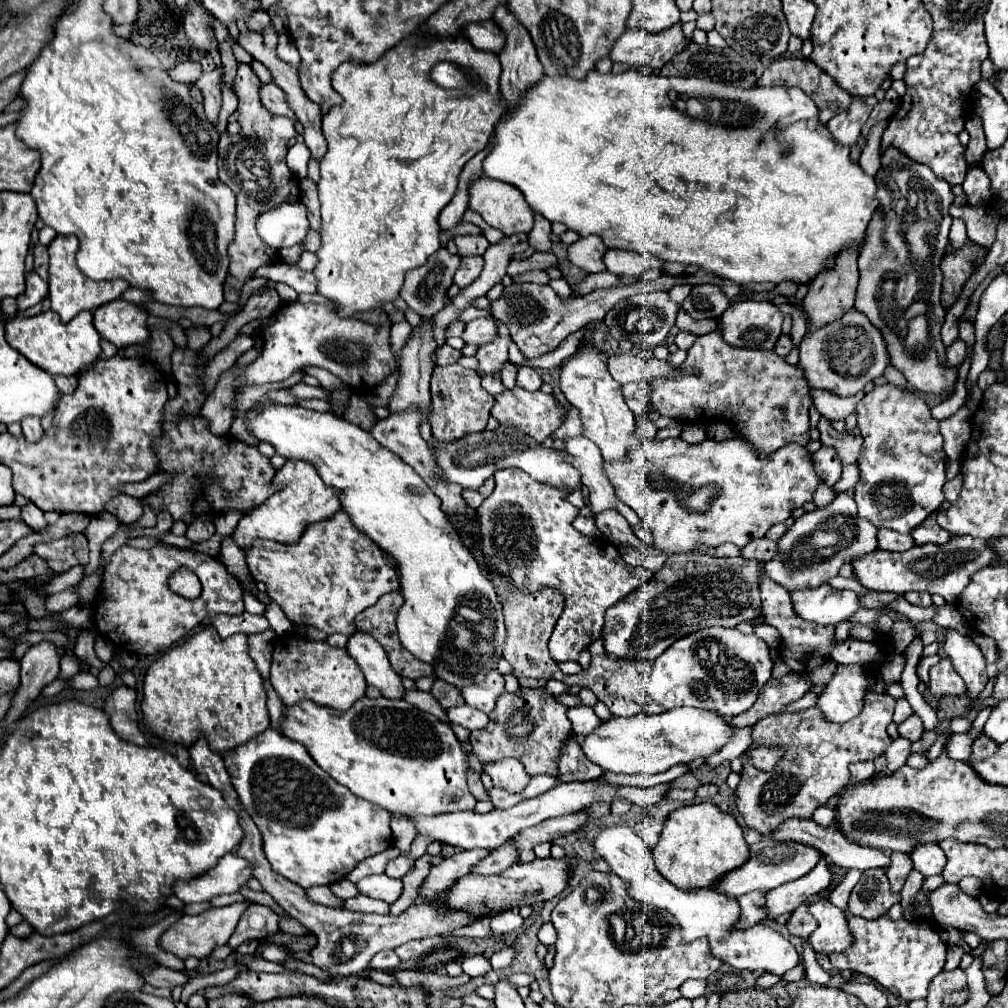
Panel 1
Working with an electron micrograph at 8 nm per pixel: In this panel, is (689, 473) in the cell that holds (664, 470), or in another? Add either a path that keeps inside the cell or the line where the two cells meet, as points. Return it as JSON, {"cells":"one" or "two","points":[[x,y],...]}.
{"cells":"one","points":[[677,468]]}

